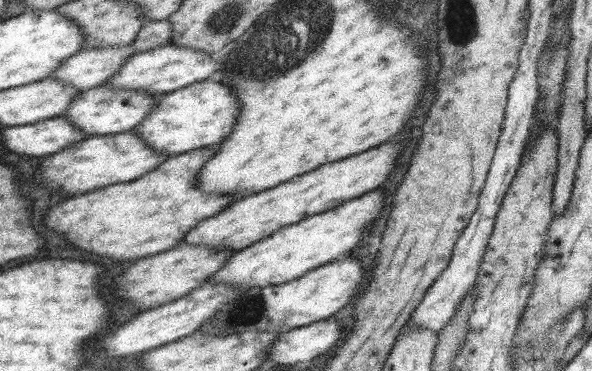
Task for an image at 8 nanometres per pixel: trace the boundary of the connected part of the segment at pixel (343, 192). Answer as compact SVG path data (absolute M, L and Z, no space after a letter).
M404 141L384 142L374 149L343 160L328 162L311 172L294 176L292 180L236 200L216 215L198 221L196 225L180 239L188 245L226 246L228 250L243 250L249 245L271 236L279 228L298 223L308 216L327 212L349 199L356 199L380 185L394 167L396 157L400 155Z

